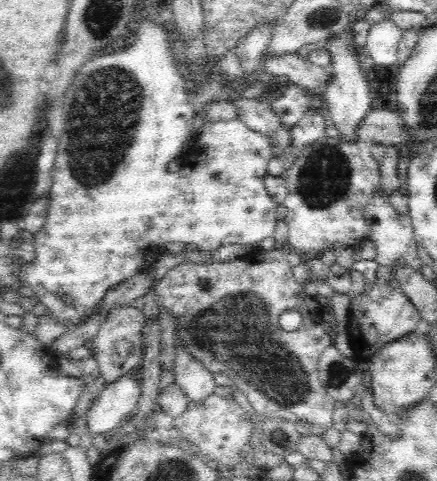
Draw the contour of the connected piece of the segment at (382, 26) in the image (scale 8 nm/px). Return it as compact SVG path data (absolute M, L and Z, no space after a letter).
M390 19L371 25L365 43L365 53L376 66L390 66L396 62L396 54L403 31Z

